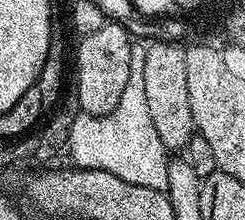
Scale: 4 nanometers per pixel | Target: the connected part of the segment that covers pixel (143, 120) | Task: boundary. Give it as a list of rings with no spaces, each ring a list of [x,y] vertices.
[[[143,42],[132,43],[131,57],[129,58],[129,82],[121,99],[109,114],[104,116],[90,116],[80,112],[73,122],[73,130],[69,130],[69,142],[66,151],[71,152],[70,163],[77,168],[89,170],[105,170],[125,182],[133,182],[133,186],[149,186],[149,190],[164,190],[167,187],[168,149],[164,148],[161,138],[157,138],[157,129],[153,127],[149,115],[149,105],[145,98],[145,54],[147,44]]]

